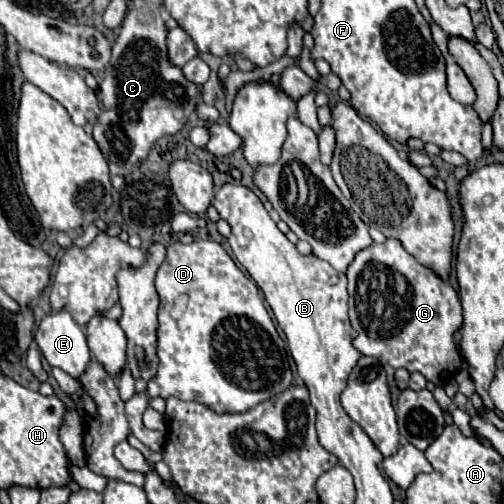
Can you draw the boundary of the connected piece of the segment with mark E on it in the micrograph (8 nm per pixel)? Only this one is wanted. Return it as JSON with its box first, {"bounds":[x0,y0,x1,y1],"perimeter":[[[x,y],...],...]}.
{"bounds":[33,310,91,378],"perimeter":[[[67,310],[49,312],[39,322],[33,340],[51,366],[59,366],[75,378],[83,374],[91,360],[85,330],[71,318]]]}

